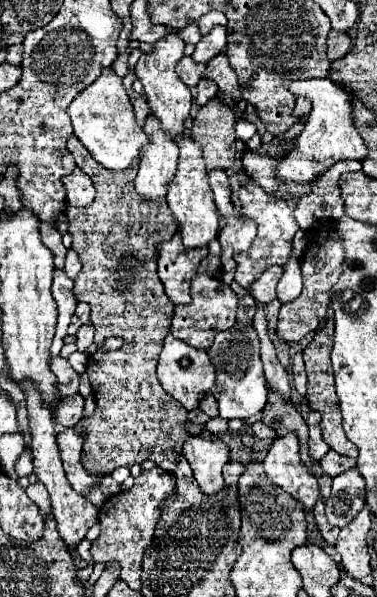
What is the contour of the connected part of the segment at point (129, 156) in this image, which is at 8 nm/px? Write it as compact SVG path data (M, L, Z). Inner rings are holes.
M112 68L102 70L102 74L72 100L68 114L72 118L74 136L102 166L110 170L124 170L134 160L140 160L140 148L146 144L146 134L136 124L132 104L122 86L122 78L118 78Z

